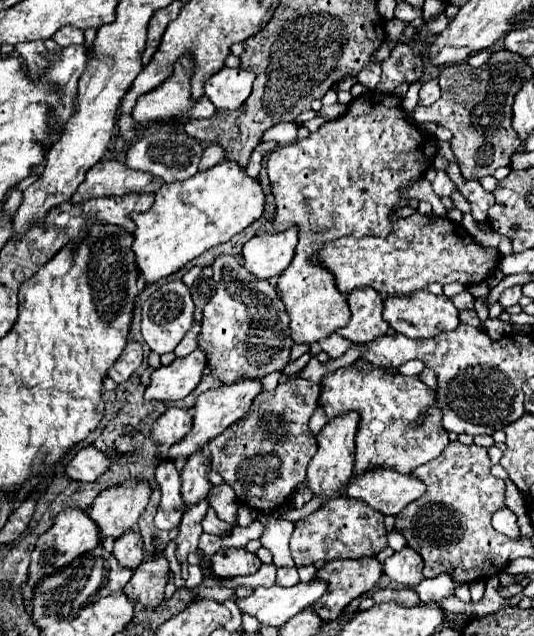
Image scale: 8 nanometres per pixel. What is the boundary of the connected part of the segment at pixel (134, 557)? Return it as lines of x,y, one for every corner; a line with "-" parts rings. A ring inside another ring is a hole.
127,530
123,536
119,536
115,540
115,548
113,548
115,558
119,558
119,562
123,566
129,566
131,570
135,566
139,566
139,562
143,562
143,538
137,530

